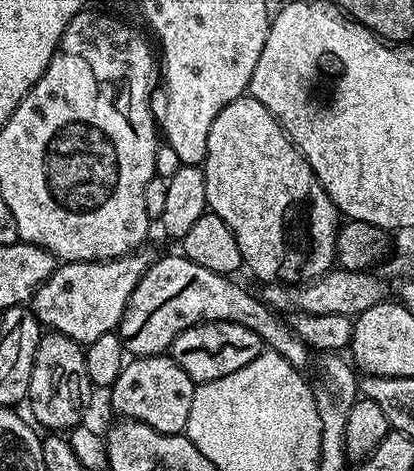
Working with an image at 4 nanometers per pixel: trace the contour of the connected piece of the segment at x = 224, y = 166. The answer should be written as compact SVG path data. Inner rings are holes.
M242 96L227 104L207 136L207 156L203 163L207 180L208 209L218 214L235 232L244 269L250 270L261 284L304 284L321 278L334 269L337 260L337 231L339 211L327 196L323 184L315 176L311 164L297 150L296 144L285 135L285 130L251 96Z

